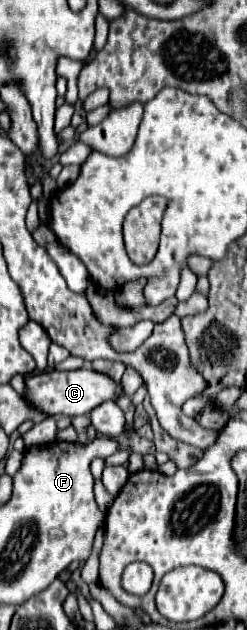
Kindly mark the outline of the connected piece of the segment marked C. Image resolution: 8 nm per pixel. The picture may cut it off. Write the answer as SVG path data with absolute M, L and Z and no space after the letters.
M80 368L80 370L70 370L70 372L52 370L52 372L34 374L34 376L26 378L26 386L28 386L28 396L26 398L32 402L32 406L36 406L38 410L42 410L50 416L90 414L90 410L94 410L102 402L116 400L118 396L122 396L120 382L116 382L110 376L100 374L92 368Z

